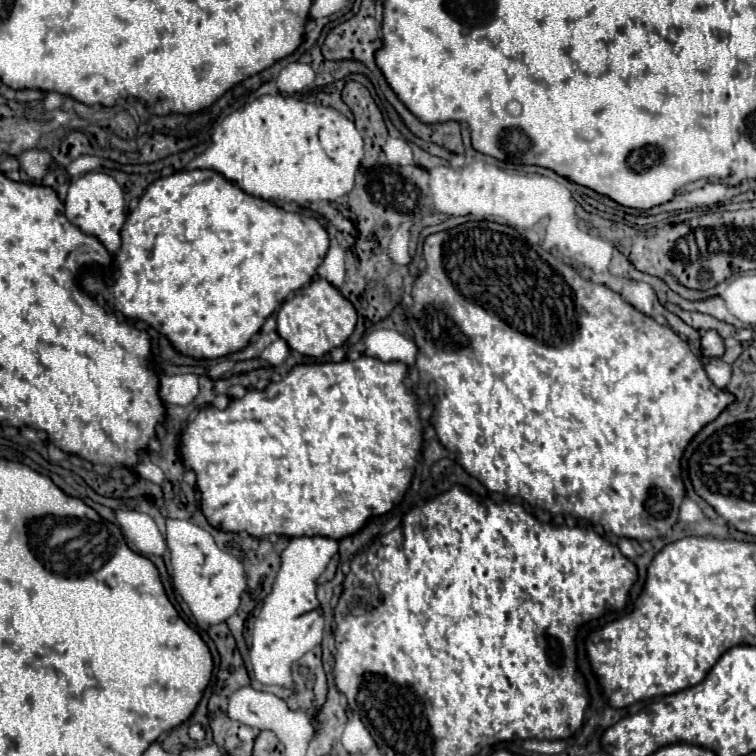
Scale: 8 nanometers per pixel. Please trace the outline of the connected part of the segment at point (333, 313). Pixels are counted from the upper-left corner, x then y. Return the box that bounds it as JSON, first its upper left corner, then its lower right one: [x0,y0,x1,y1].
[276,278,356,358]

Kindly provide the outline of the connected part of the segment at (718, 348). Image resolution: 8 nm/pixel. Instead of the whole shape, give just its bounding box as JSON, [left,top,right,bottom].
[702,330,724,358]

